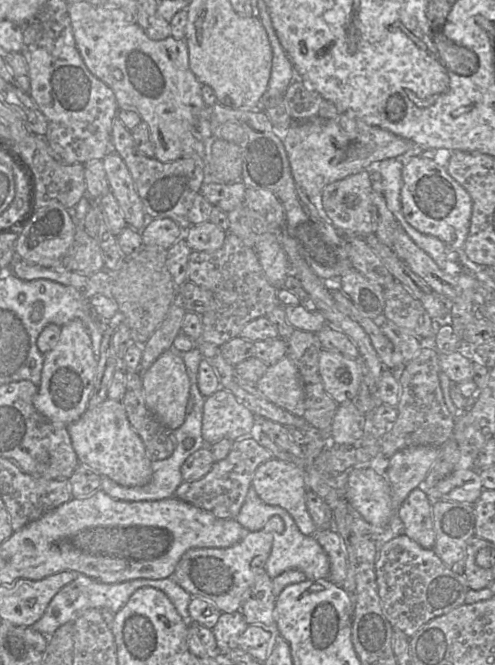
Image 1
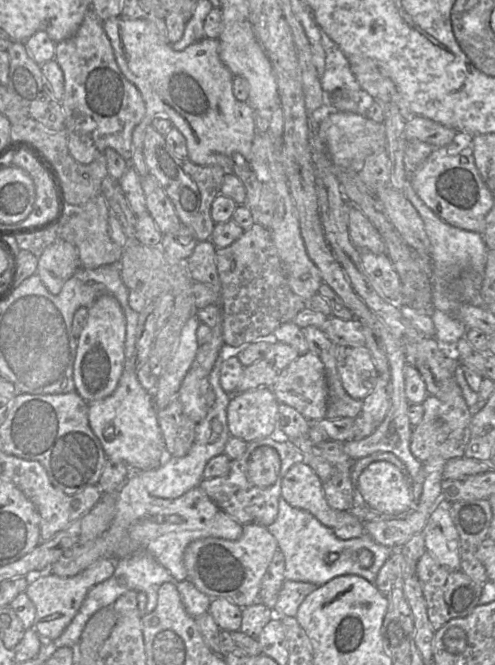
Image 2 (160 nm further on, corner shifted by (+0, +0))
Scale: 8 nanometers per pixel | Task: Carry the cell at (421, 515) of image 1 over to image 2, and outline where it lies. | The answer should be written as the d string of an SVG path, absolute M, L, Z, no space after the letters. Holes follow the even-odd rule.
M440 500L427 518L421 534L427 552L439 565L460 571L459 536L449 507L449 502Z

